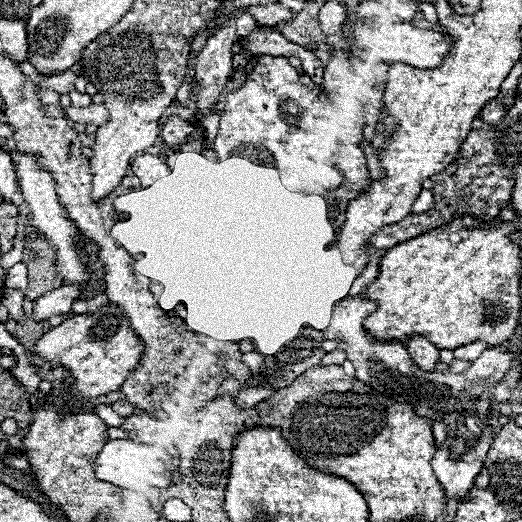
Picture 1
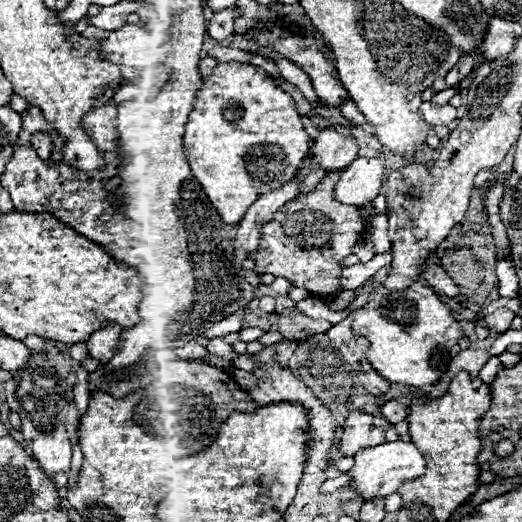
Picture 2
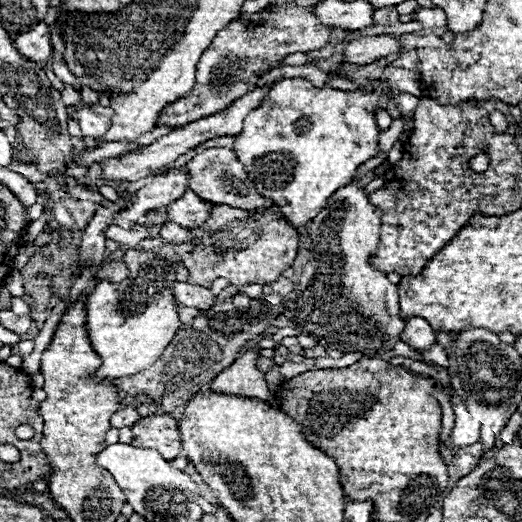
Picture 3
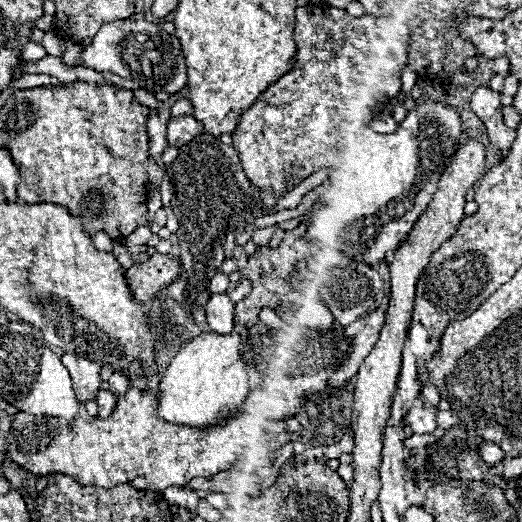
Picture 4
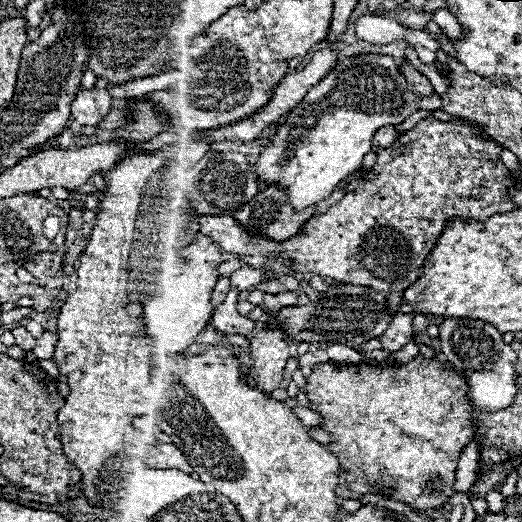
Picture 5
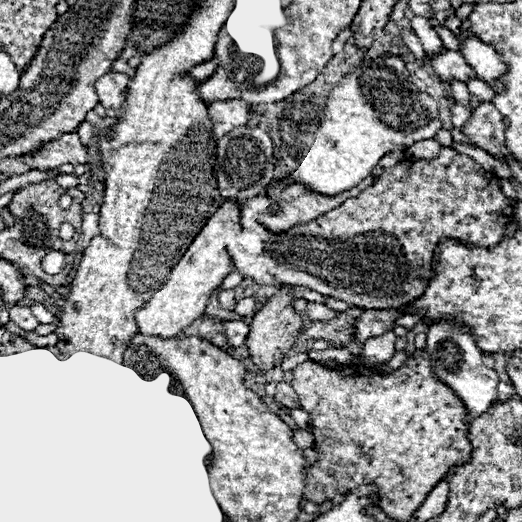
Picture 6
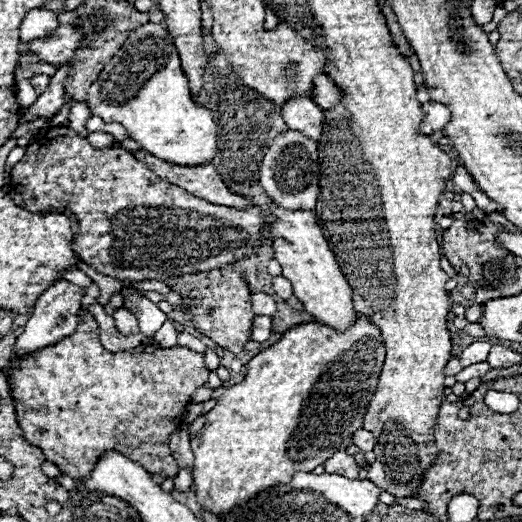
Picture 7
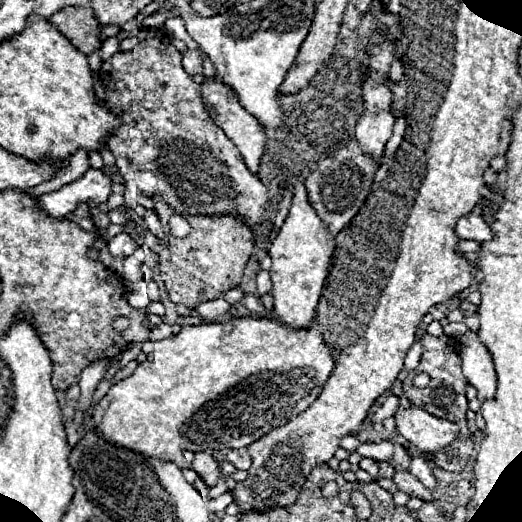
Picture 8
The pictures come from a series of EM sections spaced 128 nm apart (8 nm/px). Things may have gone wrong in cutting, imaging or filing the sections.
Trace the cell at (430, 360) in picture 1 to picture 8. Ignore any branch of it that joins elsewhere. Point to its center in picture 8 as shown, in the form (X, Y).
(121, 246)

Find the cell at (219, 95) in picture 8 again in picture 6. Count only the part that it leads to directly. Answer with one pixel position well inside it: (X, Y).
(280, 211)

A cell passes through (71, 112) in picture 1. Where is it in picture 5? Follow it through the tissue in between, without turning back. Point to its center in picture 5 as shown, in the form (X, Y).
(89, 107)

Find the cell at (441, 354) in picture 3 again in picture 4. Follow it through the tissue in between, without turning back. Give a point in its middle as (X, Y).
(158, 120)

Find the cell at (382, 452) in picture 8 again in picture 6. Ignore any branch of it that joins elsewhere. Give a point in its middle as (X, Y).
(41, 314)

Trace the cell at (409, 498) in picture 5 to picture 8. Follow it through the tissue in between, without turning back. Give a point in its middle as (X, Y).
(24, 261)

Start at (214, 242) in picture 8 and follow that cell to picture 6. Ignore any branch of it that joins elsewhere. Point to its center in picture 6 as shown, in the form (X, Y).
(275, 328)

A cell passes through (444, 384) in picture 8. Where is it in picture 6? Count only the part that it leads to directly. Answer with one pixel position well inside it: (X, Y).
(36, 217)

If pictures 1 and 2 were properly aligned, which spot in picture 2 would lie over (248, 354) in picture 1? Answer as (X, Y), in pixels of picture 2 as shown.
(270, 343)

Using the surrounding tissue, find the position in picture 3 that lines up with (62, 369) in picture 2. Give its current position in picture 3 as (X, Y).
(468, 368)

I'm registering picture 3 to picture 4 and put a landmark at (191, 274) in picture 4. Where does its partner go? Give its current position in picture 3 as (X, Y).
(250, 324)

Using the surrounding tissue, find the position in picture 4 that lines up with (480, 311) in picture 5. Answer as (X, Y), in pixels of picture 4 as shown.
(199, 50)

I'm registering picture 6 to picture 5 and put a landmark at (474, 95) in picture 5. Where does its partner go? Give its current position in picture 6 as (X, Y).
(483, 119)

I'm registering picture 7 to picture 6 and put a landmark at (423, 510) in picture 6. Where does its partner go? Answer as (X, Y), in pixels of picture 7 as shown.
(65, 482)

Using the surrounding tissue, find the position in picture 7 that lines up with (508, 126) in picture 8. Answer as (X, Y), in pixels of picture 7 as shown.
(397, 18)

